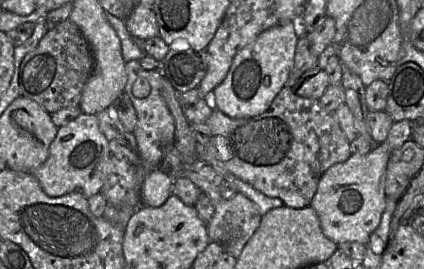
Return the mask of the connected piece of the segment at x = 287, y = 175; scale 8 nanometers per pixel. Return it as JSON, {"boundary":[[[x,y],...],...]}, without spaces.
{"boundary":[[[288,86],[262,114],[231,118],[215,108],[205,123],[212,136],[207,145],[196,143],[199,160],[239,177],[267,196],[280,198],[292,208],[311,205],[324,172],[352,154],[334,112],[325,111],[319,100],[301,97]]]}

